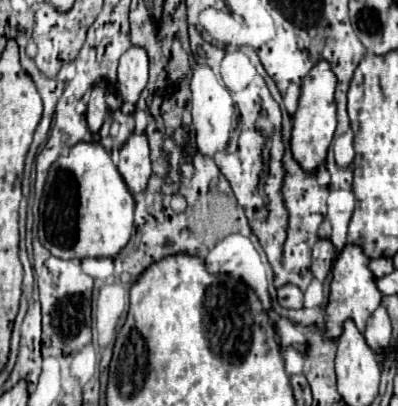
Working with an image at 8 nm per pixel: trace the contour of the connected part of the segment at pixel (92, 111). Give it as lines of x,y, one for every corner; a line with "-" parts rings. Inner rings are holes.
95,85
93,91
91,91
91,95
89,95
85,117
87,117
87,125
89,125
89,129
93,133
97,133
101,129
103,119
109,113
109,107
105,103
105,95
107,95
107,89
101,87
101,85

